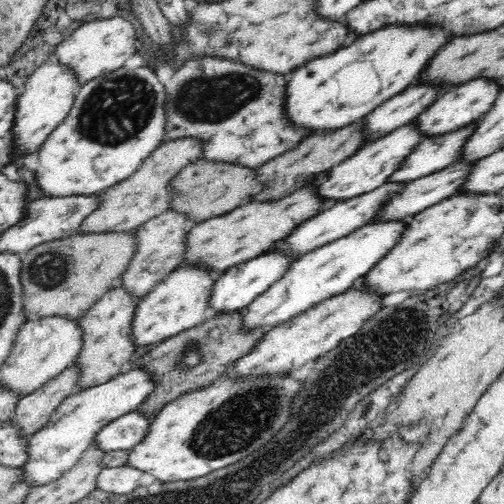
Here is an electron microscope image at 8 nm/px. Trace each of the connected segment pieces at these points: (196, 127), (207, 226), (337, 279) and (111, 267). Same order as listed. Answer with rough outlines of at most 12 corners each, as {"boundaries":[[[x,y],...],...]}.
{"boundaries":[[[196,57],[163,80],[164,143],[257,168],[309,132],[284,76]],[[308,186],[194,224],[178,267],[220,276],[328,206]],[[406,222],[367,223],[297,258],[242,310],[267,332],[356,285]],[[130,232],[72,234],[21,257],[22,311],[77,320],[118,287]]]}

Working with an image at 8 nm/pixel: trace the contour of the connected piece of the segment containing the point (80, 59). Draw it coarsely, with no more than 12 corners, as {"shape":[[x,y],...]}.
{"shape":[[124,18],[72,27],[52,52],[78,86],[137,52]]}

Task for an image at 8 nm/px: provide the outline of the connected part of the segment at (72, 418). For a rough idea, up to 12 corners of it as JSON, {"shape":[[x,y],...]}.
{"shape":[[144,369],[76,390],[28,436],[21,482],[40,488],[152,390]]}

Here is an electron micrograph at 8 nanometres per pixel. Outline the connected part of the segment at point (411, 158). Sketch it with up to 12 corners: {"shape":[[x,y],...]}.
{"shape":[[476,123],[420,141],[386,183],[438,172],[458,160]]}

